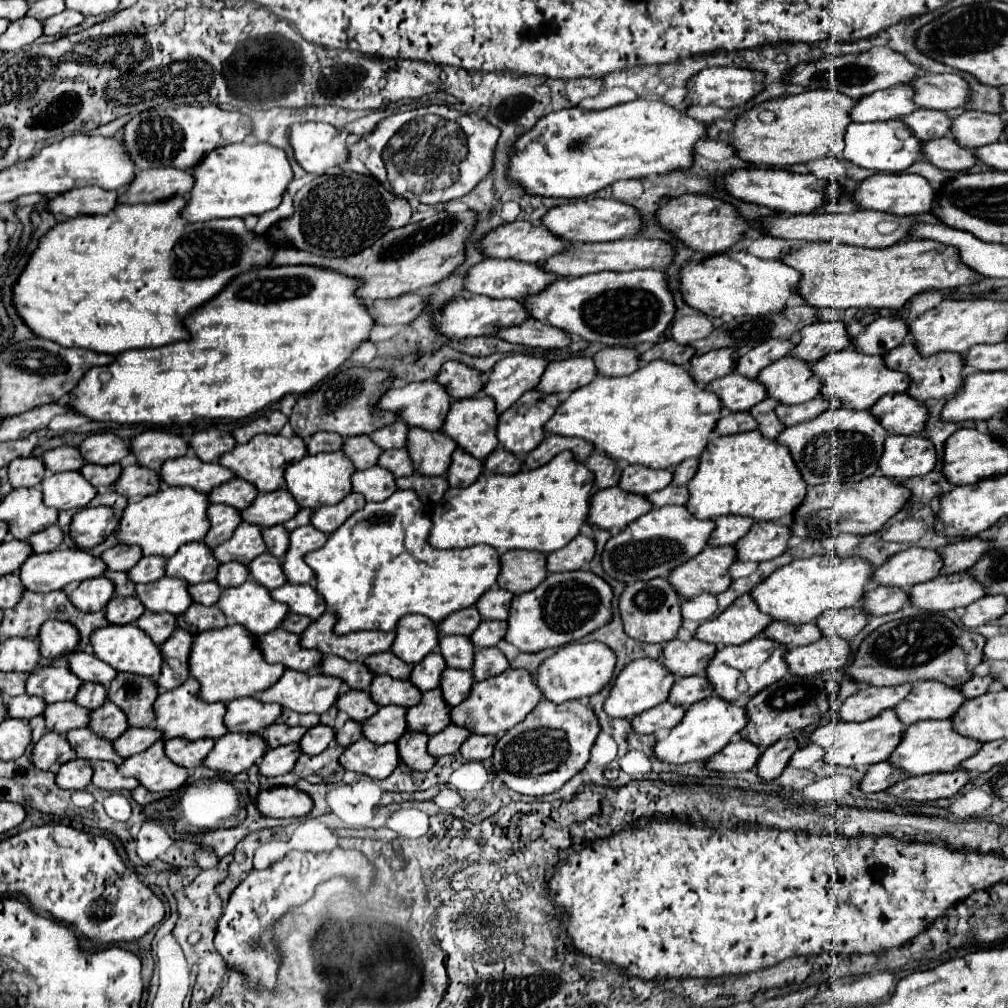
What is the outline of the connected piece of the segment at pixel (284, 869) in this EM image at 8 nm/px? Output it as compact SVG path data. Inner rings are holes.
M334 848L330 852L320 854L290 852L266 870L252 870L236 886L226 904L224 916L218 922L214 944L230 966L242 968L248 974L248 986L256 984L262 984L266 988L274 986L278 972L278 952L272 946L272 928L270 928L272 922L278 920L290 908L312 898L316 884L332 876L348 876L358 884L360 890L366 890L370 880L374 878L374 866L358 850ZM260 940L264 942L264 948L252 950L252 946Z

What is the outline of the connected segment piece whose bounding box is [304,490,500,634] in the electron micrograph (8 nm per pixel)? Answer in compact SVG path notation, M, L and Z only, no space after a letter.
M396 490L388 500L384 502L368 502L360 512L352 514L344 526L340 526L336 532L332 532L328 536L328 542L320 548L320 550L314 550L310 552L304 560L306 564L316 572L316 590L322 594L322 598L326 600L328 606L334 606L336 608L336 614L338 614L338 624L336 624L336 632L340 634L346 634L346 632L356 632L356 630L394 630L398 620L404 618L406 614L422 614L422 616L428 616L430 620L434 622L442 622L446 616L450 616L452 612L456 610L462 610L462 608L468 608L468 606L474 606L476 600L490 588L496 586L496 578L500 574L500 556L494 548L486 546L486 544L478 544L478 546L472 546L472 548L462 548L462 550L438 550L434 546L430 546L430 542L426 538L422 538L422 522L430 522L430 516L426 512L426 506L420 502L418 494L414 490Z

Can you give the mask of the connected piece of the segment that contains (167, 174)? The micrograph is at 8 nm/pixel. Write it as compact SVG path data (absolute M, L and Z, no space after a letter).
M176 168L136 170L134 180L118 196L126 204L150 204L172 198L174 194L188 194L188 188L192 188L192 176L188 172Z

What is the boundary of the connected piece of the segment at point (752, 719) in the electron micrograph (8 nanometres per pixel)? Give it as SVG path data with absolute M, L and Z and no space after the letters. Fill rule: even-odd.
M786 676L784 680L764 688L758 692L748 704L748 724L744 732L740 732L742 738L752 740L760 750L772 746L776 740L784 738L790 730L806 728L810 724L822 722L822 718L828 716L830 708L830 694L826 690L826 680L818 676Z

